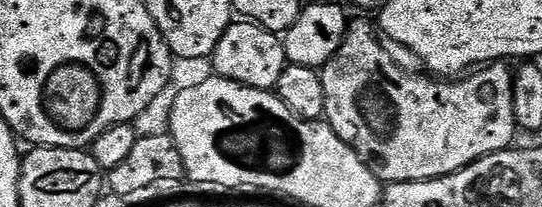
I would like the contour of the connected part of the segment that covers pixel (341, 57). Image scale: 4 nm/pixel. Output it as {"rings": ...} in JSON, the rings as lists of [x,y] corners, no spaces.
{"rings":[[[358,20],[355,24],[353,21],[353,23],[347,27],[346,37],[340,46],[340,50],[336,50],[333,58],[330,59],[320,71],[322,81],[324,82],[325,123],[329,124],[330,129],[364,161],[368,166],[368,170],[372,170],[372,174],[376,174],[379,182],[399,184],[400,182],[431,180],[432,178],[440,178],[441,176],[451,176],[453,172],[459,172],[461,168],[468,167],[472,162],[476,162],[488,154],[506,151],[507,148],[515,143],[514,132],[516,133],[518,123],[514,117],[514,77],[511,69],[506,69],[509,67],[507,67],[505,63],[495,62],[479,67],[477,70],[471,71],[465,78],[454,78],[449,82],[443,82],[438,78],[431,78],[426,74],[413,76],[412,73],[405,72],[404,69],[398,68],[397,62],[390,57],[389,50],[385,48],[387,45],[376,35],[375,25],[371,23],[371,21],[370,24],[366,20]]]}

